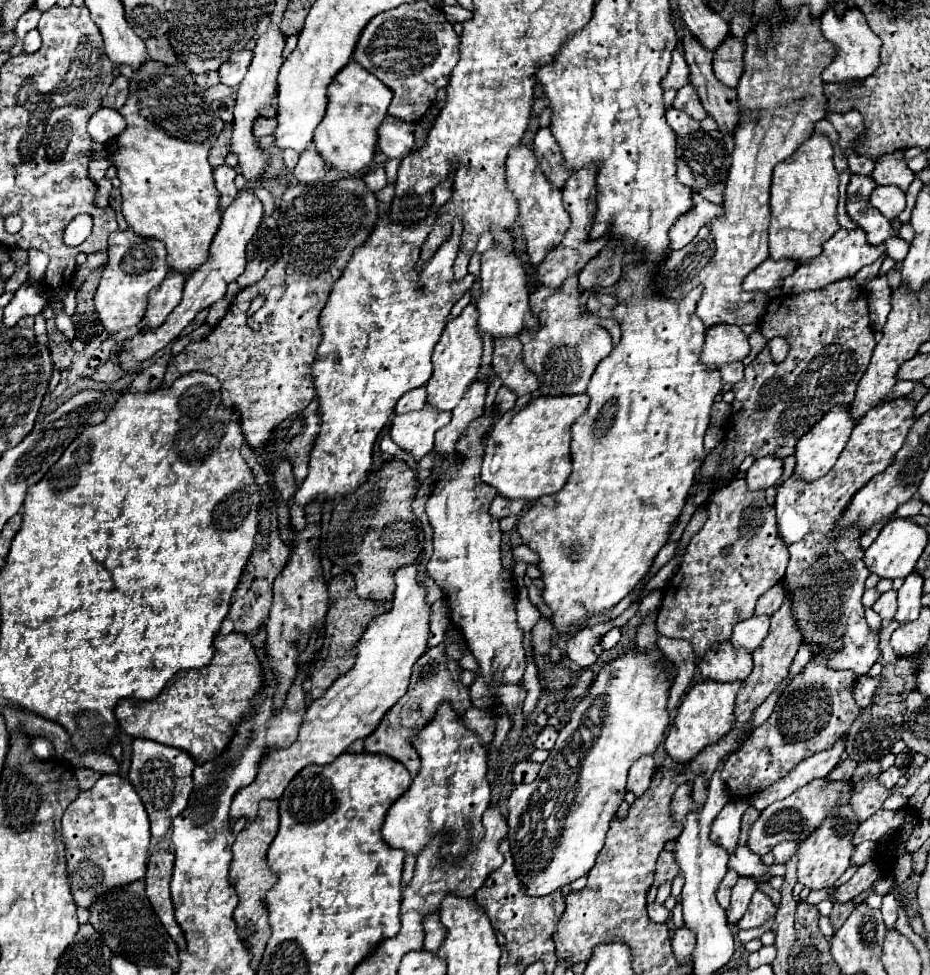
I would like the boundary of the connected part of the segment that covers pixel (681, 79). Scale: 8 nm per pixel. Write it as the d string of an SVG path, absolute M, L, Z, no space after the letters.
M678 47L672 53L672 65L668 69L668 75L662 79L662 89L680 89L686 83L688 83L688 65Z

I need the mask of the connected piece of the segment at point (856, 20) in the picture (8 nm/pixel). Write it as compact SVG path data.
M830 5L824 15L820 17L822 25L822 35L834 45L834 59L832 63L822 71L822 79L826 83L842 83L848 79L864 79L874 73L878 67L878 49L880 49L880 39L872 33L872 29L866 23L866 17L858 7L846 7L842 15L836 13L834 5Z

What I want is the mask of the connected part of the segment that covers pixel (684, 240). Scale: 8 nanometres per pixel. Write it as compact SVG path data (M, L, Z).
M694 193L692 195L692 209L686 215L682 215L670 231L670 241L672 241L670 247L682 249L684 245L688 245L696 237L696 233L706 223L710 223L712 219L718 219L722 213L724 213L722 205L714 205L708 199L704 199L700 193Z

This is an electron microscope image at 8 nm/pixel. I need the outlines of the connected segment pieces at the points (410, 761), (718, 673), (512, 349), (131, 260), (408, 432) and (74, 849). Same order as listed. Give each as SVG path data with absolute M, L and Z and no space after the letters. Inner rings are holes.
M444 645L432 647L414 663L410 687L406 695L394 707L388 709L388 713L384 715L376 731L368 735L368 739L364 739L364 749L368 753L384 753L400 761L410 771L412 777L420 773L420 755L412 747L412 739L418 735L418 731L432 721L432 717L436 715L436 711L444 701L448 701L456 709L458 717L462 717L466 707L472 705L468 689L458 681L458 663L452 659L442 659L442 651L444 651Z
M730 641L712 645L698 661L698 671L704 679L714 681L744 681L752 671L752 653L738 651Z
M508 339L494 345L492 367L500 377L502 385L514 391L518 397L536 391L538 379L522 365L522 343L520 339Z
M116 231L108 239L108 263L102 271L98 291L94 295L96 313L108 333L118 333L126 327L134 327L146 309L146 299L152 287L156 287L168 275L166 247L156 239L144 239L128 231Z
M424 407L408 415L396 415L390 427L392 441L410 451L416 459L428 455L434 449L434 433L450 423L452 415L446 411L436 411L434 407Z
M102 775L92 789L82 791L72 805L68 805L62 817L62 839L66 845L66 861L68 861L68 883L74 901L82 909L90 909L92 903L112 887L124 887L128 883L140 881L146 875L146 857L150 849L150 823L146 809L132 789L130 781L120 775Z

